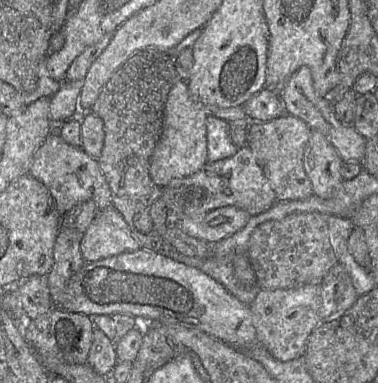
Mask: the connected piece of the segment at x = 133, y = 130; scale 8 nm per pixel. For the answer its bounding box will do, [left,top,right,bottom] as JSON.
[90,48,177,237]

